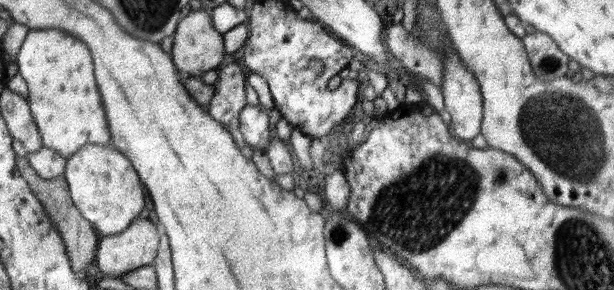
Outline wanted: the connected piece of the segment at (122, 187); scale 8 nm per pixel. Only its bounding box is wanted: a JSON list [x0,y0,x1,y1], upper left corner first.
[63,145,145,237]

